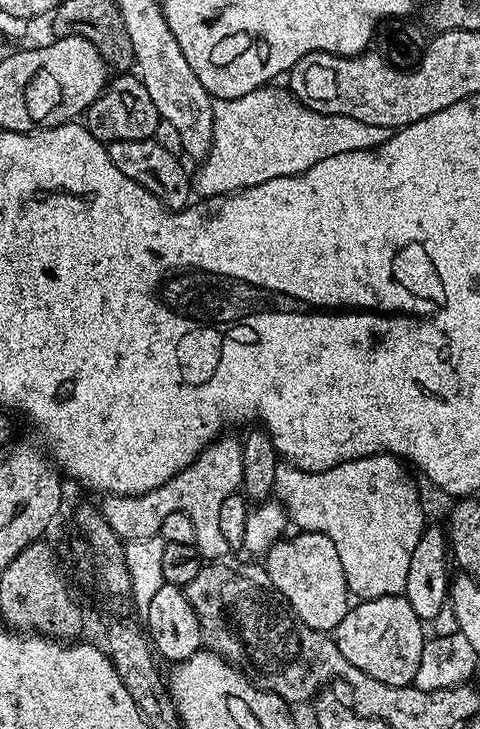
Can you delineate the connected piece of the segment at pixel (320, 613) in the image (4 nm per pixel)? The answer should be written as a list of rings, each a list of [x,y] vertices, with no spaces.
[[[301,532],[296,536],[282,538],[276,542],[265,553],[266,572],[271,584],[288,600],[292,606],[291,611],[295,617],[299,618],[314,630],[333,631],[338,622],[345,617],[350,607],[350,593],[345,582],[345,575],[342,572],[342,562],[335,549],[334,542],[330,541],[321,532]]]

